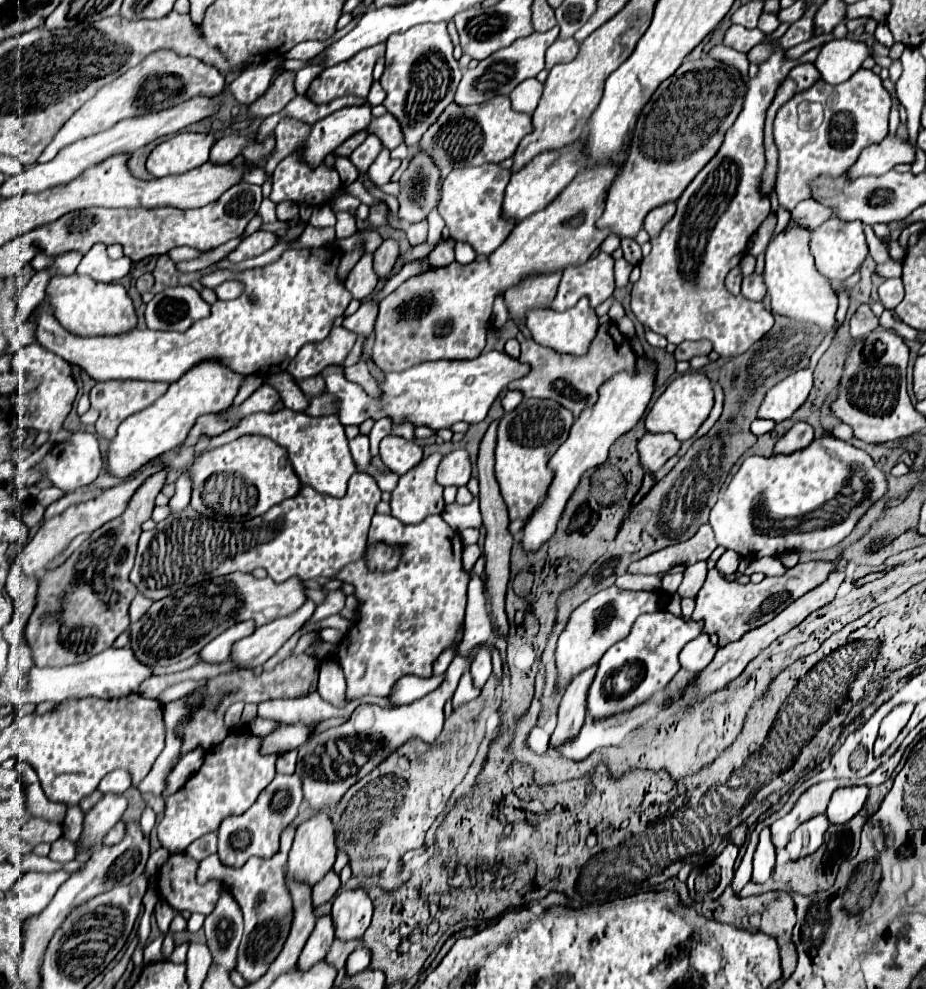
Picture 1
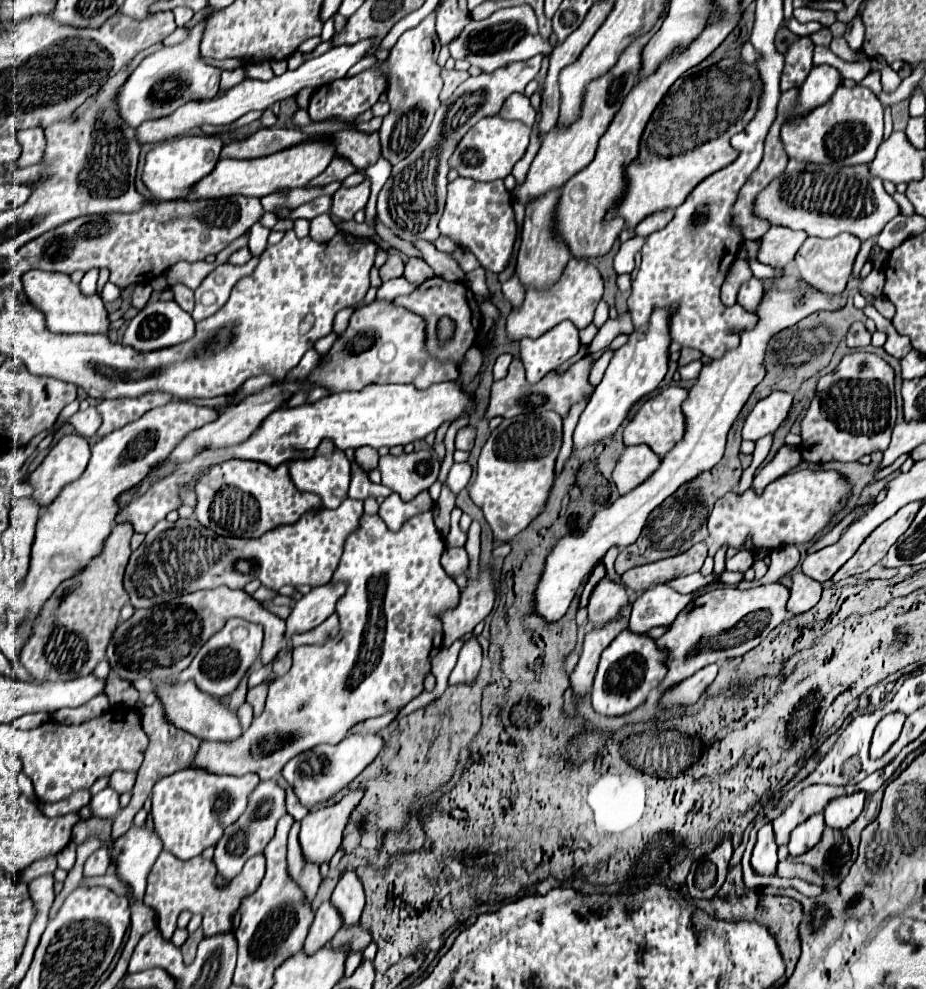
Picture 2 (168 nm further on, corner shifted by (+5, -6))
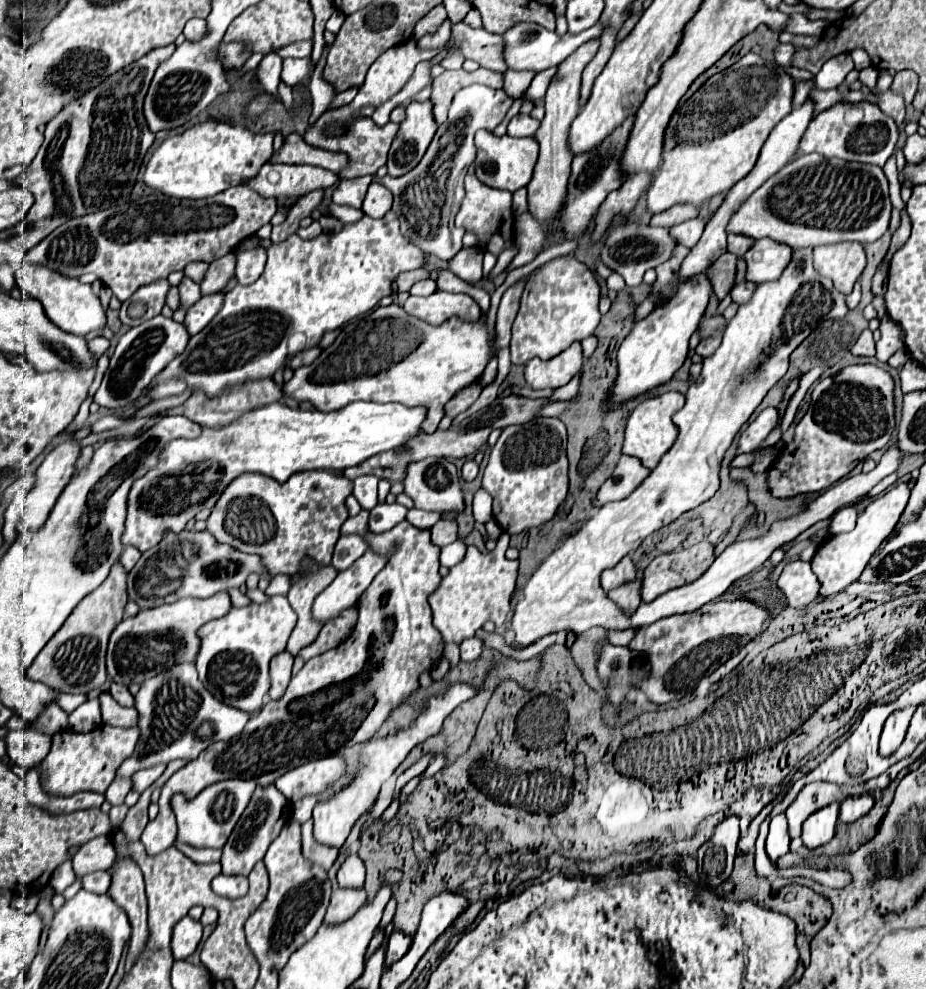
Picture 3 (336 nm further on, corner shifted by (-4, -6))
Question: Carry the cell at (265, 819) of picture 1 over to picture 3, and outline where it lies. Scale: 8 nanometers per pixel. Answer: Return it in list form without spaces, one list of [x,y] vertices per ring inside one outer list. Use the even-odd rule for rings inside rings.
[[[257,785],[247,809],[237,821],[227,845],[223,847],[223,857],[221,857],[223,875],[249,875],[255,863],[263,859],[267,847],[273,843],[277,833],[287,823],[287,819],[289,819],[289,803],[285,801],[285,797],[281,797],[281,793],[277,793],[275,785],[267,785],[267,787]]]

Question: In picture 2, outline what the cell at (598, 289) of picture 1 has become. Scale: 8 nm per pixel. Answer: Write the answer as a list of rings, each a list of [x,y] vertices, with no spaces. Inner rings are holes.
[[[572,257],[560,277],[560,281],[550,287],[548,291],[526,291],[526,299],[518,311],[512,311],[506,319],[506,331],[510,339],[520,339],[520,337],[540,337],[554,325],[558,325],[564,319],[570,319],[578,329],[584,329],[586,325],[592,323],[594,309],[600,303],[604,293],[604,281],[600,271],[586,259],[576,259]]]

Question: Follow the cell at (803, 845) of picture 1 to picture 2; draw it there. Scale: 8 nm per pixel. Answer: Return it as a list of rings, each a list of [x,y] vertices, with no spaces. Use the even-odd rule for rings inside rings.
[[[812,815],[808,817],[804,823],[800,823],[792,835],[790,835],[790,843],[788,843],[788,855],[796,857],[806,853],[808,849],[812,849],[816,845],[816,841],[820,841],[820,835],[824,831],[824,815]]]

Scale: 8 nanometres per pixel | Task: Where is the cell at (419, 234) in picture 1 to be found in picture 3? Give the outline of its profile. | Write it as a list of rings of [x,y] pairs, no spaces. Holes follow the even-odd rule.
[[[427,279],[427,281],[419,281],[411,287],[411,295],[431,295],[437,291],[437,285],[433,279]]]

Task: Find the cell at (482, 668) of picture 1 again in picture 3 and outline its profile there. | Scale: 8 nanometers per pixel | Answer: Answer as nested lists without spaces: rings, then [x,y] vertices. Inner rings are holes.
[[[471,637],[471,639],[463,639],[459,643],[459,655],[461,655],[461,661],[475,661],[479,655],[481,655],[481,649],[483,649],[483,641],[479,637]]]

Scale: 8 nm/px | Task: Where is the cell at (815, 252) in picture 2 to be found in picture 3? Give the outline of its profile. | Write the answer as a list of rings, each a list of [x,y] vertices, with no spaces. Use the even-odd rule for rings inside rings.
[[[835,243],[815,247],[813,259],[817,273],[829,277],[833,285],[845,295],[851,293],[855,281],[867,265],[861,243]]]

